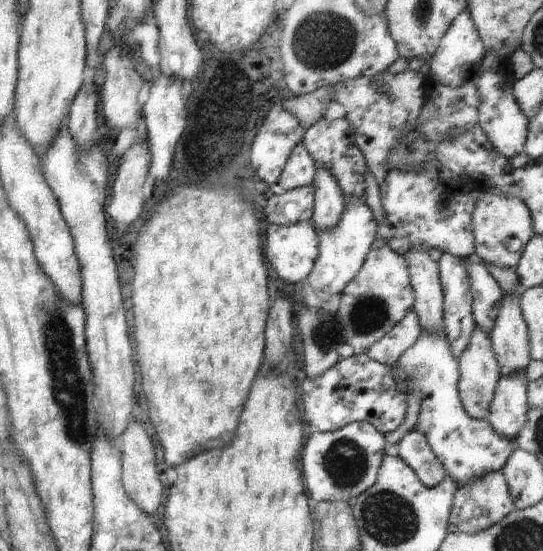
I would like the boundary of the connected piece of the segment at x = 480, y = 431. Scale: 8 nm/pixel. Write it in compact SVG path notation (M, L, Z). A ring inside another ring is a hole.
M421 330L417 342L404 351L396 364L411 393L421 398L417 430L425 434L429 446L457 488L485 476L487 472L499 472L507 464L516 448L515 442L501 436L489 422L474 419L465 412L458 391L458 358L453 356L445 334Z

